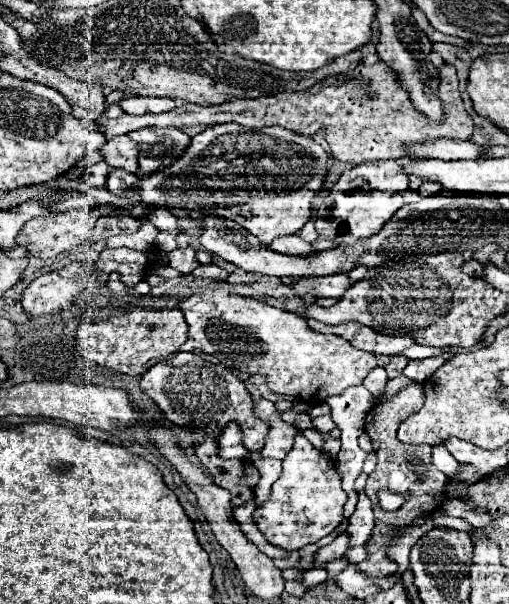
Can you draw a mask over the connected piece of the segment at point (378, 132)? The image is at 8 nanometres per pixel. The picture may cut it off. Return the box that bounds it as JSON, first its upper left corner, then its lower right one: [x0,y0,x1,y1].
[97,61,473,165]

